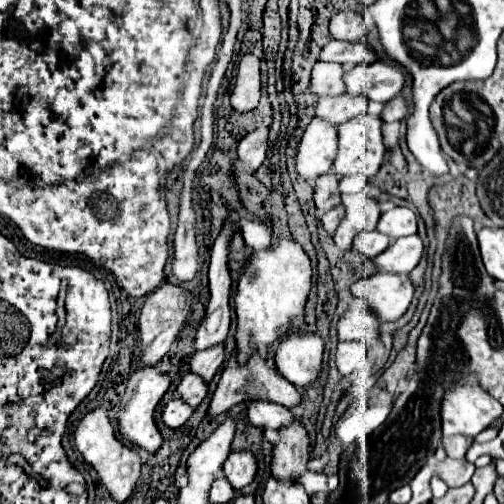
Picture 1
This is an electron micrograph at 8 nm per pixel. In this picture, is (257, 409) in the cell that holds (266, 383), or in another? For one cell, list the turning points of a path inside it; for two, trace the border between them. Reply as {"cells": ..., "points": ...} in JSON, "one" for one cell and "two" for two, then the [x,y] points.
{"cells":"two","points":[[247,402],[251,400],[264,400],[267,402],[276,402],[281,403],[283,406],[286,406],[289,410],[295,411]]}

